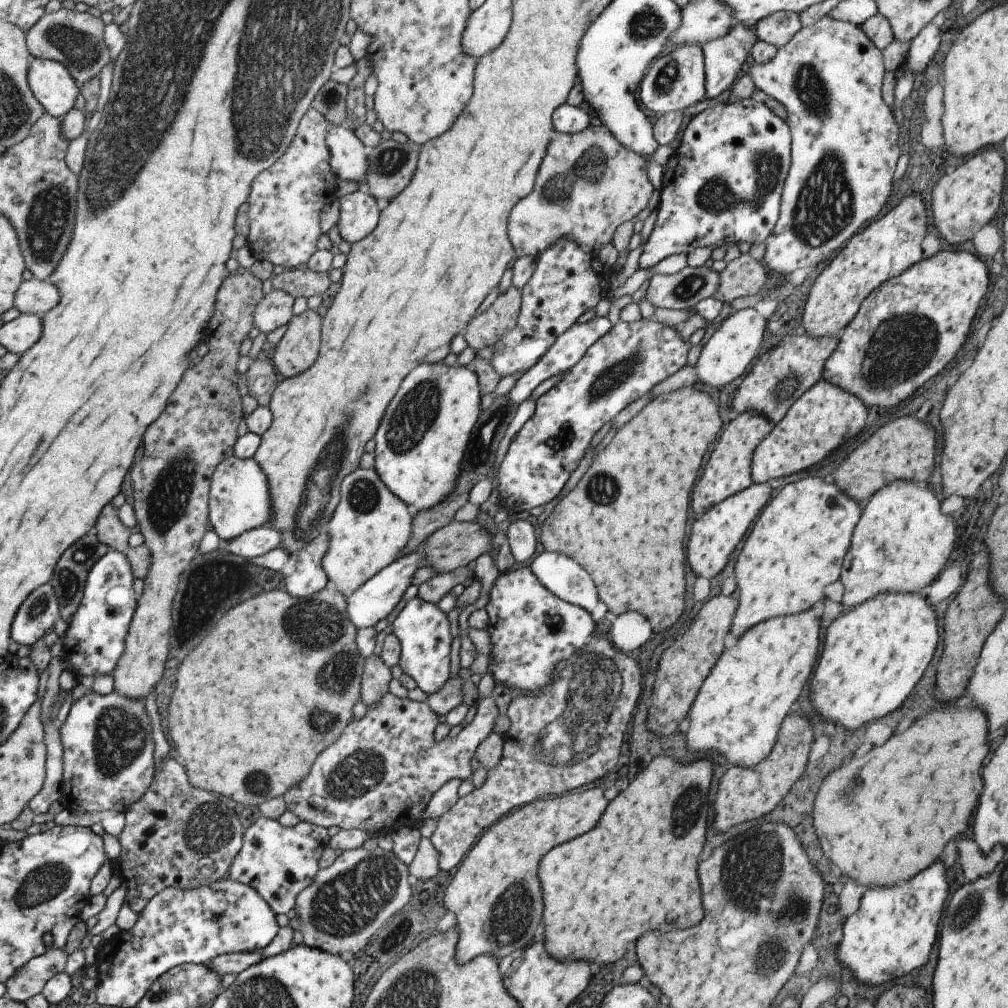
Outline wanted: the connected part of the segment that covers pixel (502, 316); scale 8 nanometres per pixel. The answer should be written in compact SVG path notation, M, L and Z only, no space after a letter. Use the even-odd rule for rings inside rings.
M511 284L485 312L470 318L462 333L469 348L477 352L499 342L516 325L519 309L520 290Z

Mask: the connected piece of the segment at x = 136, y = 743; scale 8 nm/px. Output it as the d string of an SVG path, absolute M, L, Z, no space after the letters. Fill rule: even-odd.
M114 688L109 694L100 695L93 689L87 690L83 696L77 698L75 702L70 704L67 716L58 728L58 735L60 736L60 743L62 746L61 764L62 764L62 778L63 791L58 802L63 809L71 810L79 814L92 813L97 811L114 810L115 812L124 813L128 807L134 802L137 802L143 792L147 790L149 783L152 781L153 773L153 738L151 737L151 724L149 718L145 713L143 707L144 698L127 698L125 695L119 694Z

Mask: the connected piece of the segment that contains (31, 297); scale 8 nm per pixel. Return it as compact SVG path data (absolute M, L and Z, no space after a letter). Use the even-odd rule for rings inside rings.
M32 278L21 281L14 294L13 307L20 314L44 315L58 300L57 289L47 281Z

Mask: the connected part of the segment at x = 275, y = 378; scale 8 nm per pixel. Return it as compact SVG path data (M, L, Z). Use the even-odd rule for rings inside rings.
M259 359L249 364L246 374L248 395L255 398L258 405L267 407L275 385L281 380L279 374L268 362Z

